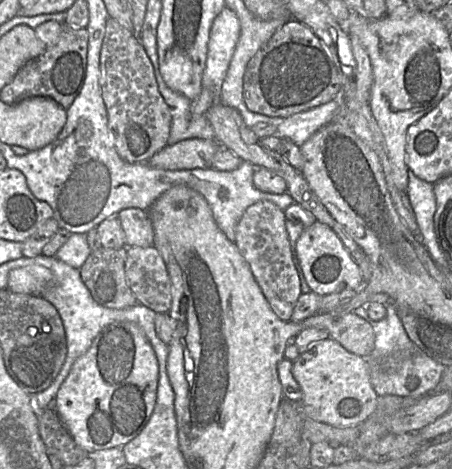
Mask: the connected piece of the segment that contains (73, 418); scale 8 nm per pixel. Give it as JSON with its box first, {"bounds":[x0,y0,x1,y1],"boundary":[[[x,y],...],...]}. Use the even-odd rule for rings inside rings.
{"bounds":[54,321,158,453],"boundary":[[[115,321],[101,330],[89,349],[74,362],[56,393],[54,409],[76,444],[87,453],[122,448],[147,424],[155,406],[158,376],[155,352],[141,328],[133,322]]]}

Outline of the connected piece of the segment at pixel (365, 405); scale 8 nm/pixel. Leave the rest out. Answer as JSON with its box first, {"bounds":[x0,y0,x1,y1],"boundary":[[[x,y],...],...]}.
{"bounds":[292,337,378,427],"boundary":[[[327,337],[312,344],[292,363],[292,375],[303,392],[298,406],[304,416],[336,427],[346,427],[362,423],[375,410],[378,395],[371,384],[368,360],[349,352],[333,338]]]}

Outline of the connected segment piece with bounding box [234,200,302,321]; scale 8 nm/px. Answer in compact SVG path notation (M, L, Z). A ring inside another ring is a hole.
M262 200L250 205L235 229L235 245L249 264L251 272L267 302L277 317L290 321L301 284L293 263L284 211L271 201Z

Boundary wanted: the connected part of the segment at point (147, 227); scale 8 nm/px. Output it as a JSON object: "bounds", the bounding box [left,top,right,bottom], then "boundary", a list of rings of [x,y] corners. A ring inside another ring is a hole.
{"bounds":[117,208,154,247],"boundary":[[[126,208],[117,214],[125,232],[126,247],[149,247],[154,244],[154,231],[147,211]]]}

